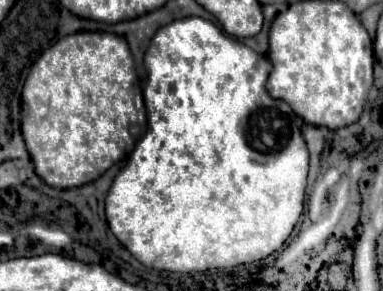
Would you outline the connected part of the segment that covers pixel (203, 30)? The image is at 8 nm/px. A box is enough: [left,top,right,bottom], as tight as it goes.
[105,17,309,273]

